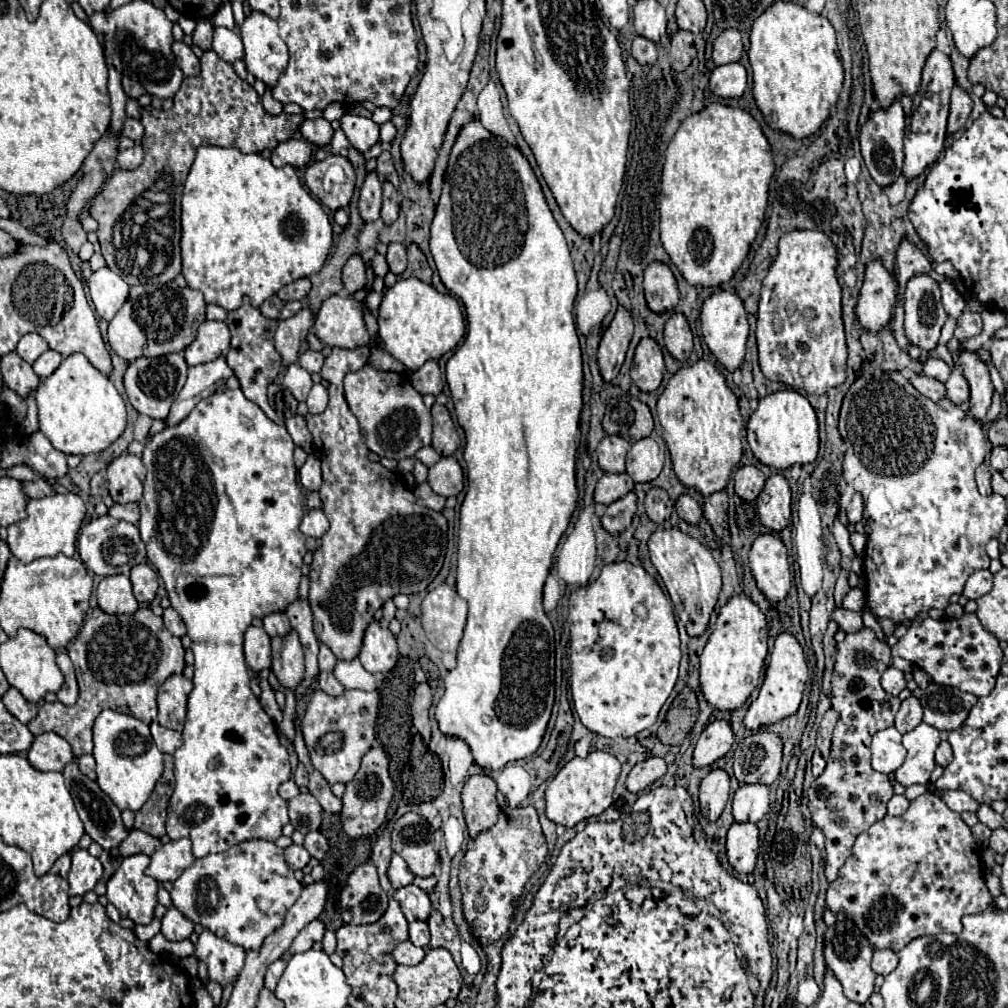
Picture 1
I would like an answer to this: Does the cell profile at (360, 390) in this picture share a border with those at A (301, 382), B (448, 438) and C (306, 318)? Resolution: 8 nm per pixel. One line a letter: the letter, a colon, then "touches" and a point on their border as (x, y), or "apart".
A: apart
B: touches (431, 426)
C: apart

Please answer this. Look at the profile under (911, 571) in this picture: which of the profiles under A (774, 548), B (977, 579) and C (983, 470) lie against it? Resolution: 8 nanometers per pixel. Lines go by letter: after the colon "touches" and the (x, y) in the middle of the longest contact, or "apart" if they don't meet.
A: apart
B: touches (970, 575)
C: touches (976, 483)

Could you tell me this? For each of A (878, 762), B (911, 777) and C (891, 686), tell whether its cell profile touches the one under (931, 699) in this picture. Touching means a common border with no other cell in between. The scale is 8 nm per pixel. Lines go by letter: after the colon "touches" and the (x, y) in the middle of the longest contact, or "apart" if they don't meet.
A: apart
B: touches (933, 726)
C: apart

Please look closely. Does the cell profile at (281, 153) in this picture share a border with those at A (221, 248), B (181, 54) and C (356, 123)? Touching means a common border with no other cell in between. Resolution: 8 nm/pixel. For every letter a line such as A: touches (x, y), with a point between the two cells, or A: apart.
A: touches (280, 166)
B: apart
C: apart

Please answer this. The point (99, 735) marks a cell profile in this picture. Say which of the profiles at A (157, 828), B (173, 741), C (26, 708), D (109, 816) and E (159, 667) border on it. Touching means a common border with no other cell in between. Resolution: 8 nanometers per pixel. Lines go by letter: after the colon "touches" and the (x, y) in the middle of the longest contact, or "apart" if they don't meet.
A: touches (154, 785)
B: touches (153, 741)
C: apart
D: touches (108, 795)
E: touches (116, 712)

